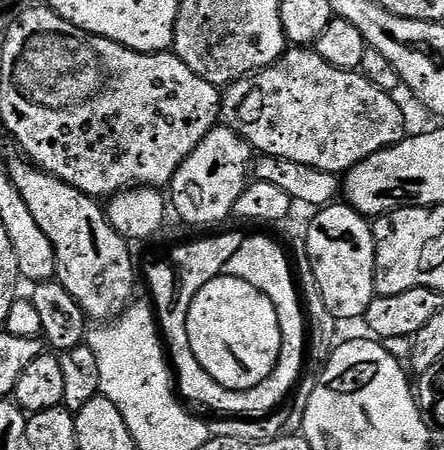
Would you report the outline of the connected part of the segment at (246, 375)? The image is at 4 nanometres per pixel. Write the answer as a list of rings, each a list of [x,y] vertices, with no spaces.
[[[228,276],[211,280],[201,289],[199,296],[195,296],[191,312],[187,312],[187,336],[191,340],[191,352],[195,352],[195,360],[199,360],[205,371],[228,390],[250,390],[267,380],[281,351],[281,329],[275,304],[271,304],[271,300],[267,300],[259,288],[247,284],[247,280]]]

